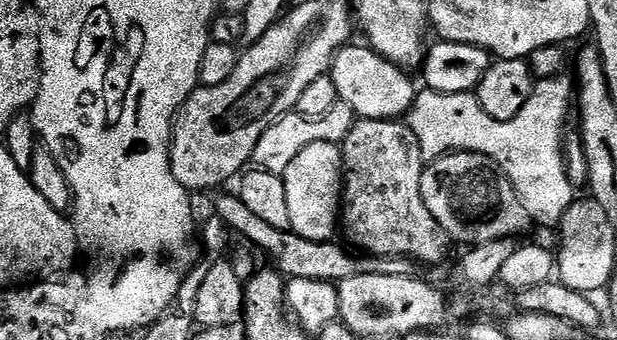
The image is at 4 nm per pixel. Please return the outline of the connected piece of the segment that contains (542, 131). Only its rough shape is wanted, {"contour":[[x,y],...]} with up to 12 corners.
{"contour":[[573,80],[538,81],[508,120],[475,92],[416,95],[424,161],[493,158],[528,217],[554,229],[577,198],[564,160]]}

